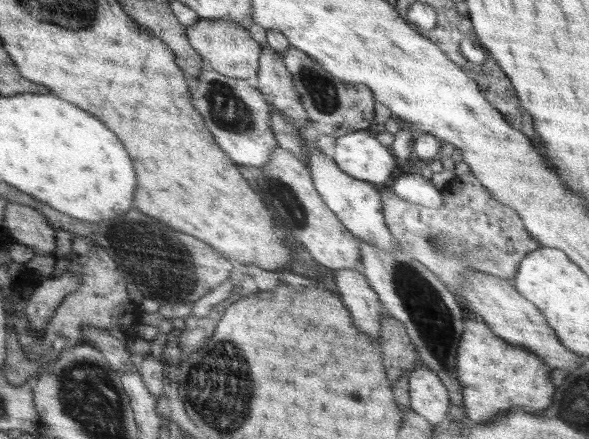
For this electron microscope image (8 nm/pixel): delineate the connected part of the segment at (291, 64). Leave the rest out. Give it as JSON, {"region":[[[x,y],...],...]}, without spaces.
{"region":[[[290,46],[283,52],[283,64],[292,76],[292,83],[300,94],[302,107],[312,122],[312,130],[316,135],[328,134],[334,138],[346,136],[346,133],[368,130],[375,117],[375,98],[365,84],[346,84],[331,76],[318,62],[302,51]]]}

